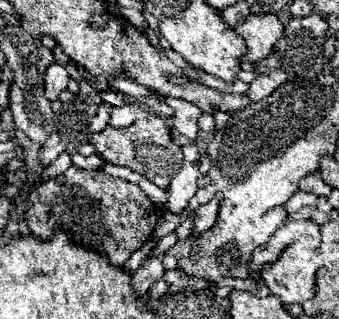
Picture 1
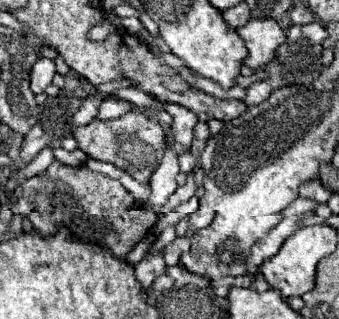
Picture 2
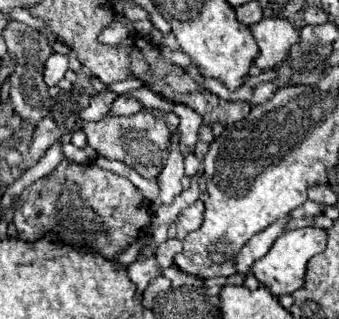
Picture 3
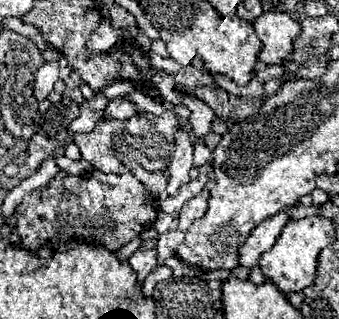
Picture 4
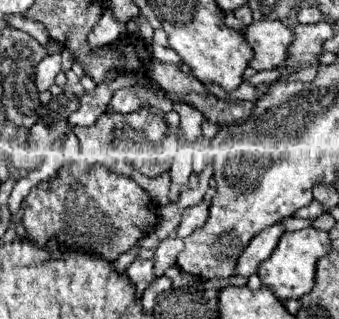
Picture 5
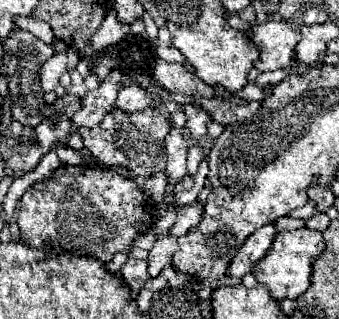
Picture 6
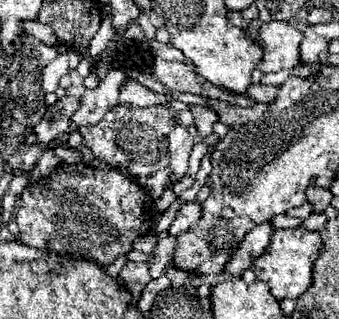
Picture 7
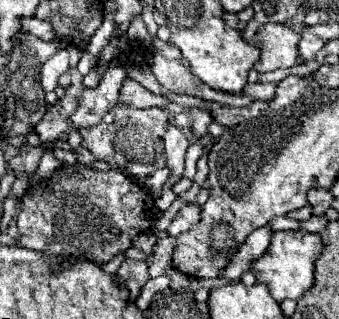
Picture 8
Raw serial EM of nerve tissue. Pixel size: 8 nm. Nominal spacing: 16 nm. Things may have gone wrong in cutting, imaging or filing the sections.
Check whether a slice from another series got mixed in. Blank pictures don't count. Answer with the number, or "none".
none

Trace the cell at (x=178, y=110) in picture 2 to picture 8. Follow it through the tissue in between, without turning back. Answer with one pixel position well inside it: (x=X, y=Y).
(x=201, y=120)

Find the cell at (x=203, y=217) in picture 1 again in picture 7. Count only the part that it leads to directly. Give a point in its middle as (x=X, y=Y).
(x=188, y=215)

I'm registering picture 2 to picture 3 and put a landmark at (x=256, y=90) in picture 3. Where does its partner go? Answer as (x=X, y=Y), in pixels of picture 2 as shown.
(x=250, y=90)

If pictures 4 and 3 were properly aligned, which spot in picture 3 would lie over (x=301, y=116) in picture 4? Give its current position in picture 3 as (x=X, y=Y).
(x=291, y=120)

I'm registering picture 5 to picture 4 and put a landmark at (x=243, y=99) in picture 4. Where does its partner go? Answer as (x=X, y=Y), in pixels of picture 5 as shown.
(x=232, y=102)

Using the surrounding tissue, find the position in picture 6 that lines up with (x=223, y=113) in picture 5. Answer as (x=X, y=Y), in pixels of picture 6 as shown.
(x=228, y=113)

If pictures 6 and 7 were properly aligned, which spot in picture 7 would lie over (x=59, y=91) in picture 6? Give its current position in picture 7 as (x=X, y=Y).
(x=59, y=92)

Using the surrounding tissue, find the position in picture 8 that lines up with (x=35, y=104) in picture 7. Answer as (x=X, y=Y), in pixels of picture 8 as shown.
(x=35, y=103)

